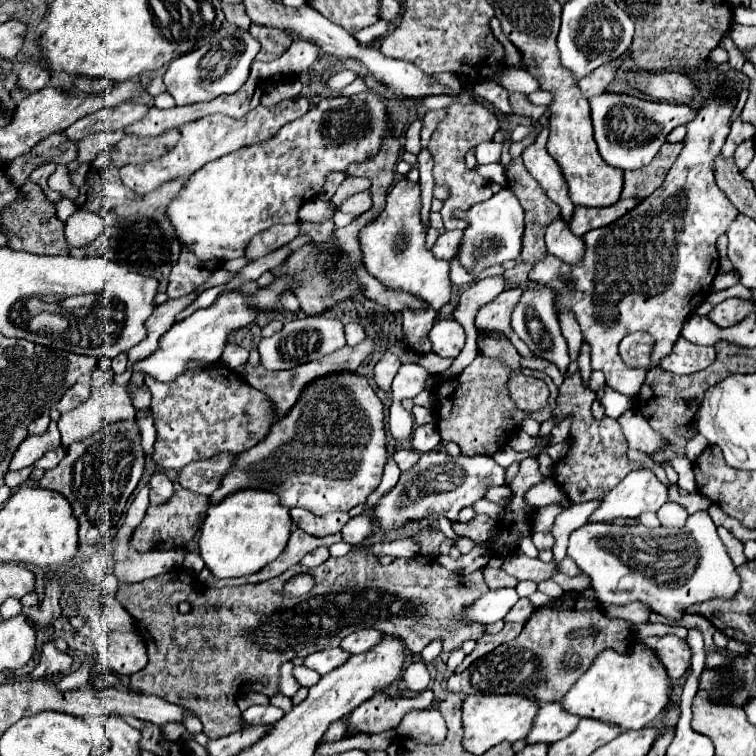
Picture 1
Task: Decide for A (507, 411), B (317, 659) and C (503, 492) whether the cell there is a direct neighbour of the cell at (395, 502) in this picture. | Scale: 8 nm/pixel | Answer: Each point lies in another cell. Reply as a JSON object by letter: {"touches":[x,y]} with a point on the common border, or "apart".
{"A":{"touches":[476,454]},"B":"apart","C":{"touches":[493,486]}}

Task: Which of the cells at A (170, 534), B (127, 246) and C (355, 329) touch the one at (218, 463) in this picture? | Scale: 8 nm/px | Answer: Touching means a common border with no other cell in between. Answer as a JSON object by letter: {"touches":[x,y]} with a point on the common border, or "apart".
{"A":{"touches":[195,492]},"B":"apart","C":"apart"}

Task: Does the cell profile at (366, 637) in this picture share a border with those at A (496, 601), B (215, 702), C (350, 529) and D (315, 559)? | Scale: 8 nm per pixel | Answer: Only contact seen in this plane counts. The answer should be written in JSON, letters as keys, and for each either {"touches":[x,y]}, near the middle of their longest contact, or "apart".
{"A":"apart","B":{"touches":[363,628]},"C":"apart","D":"apart"}

